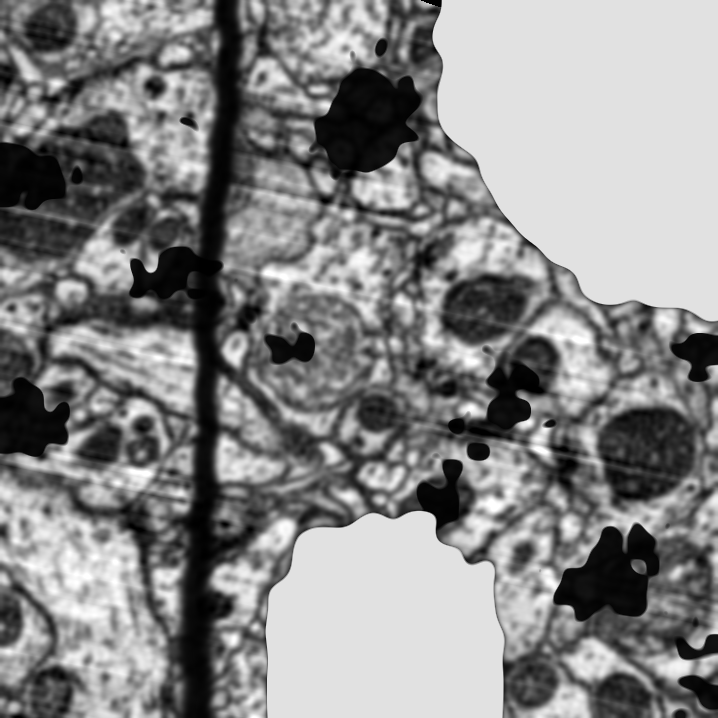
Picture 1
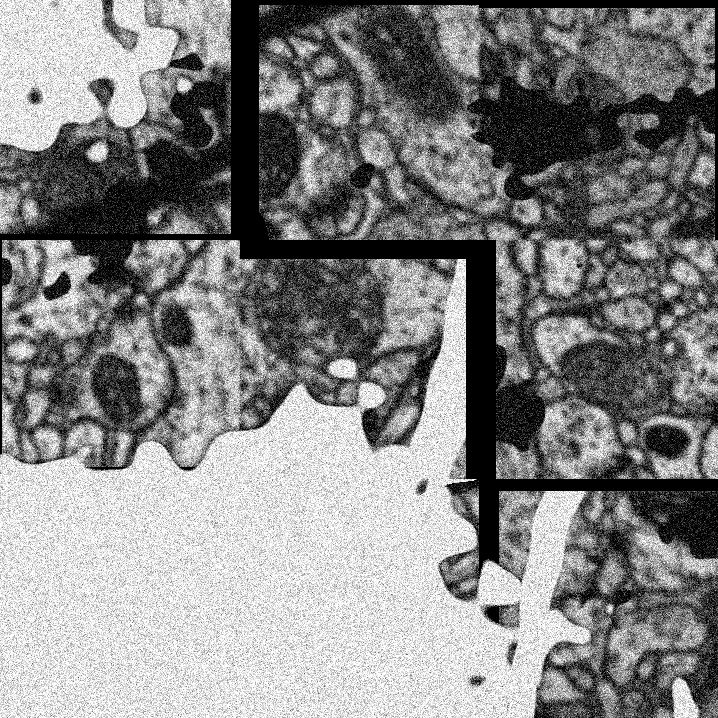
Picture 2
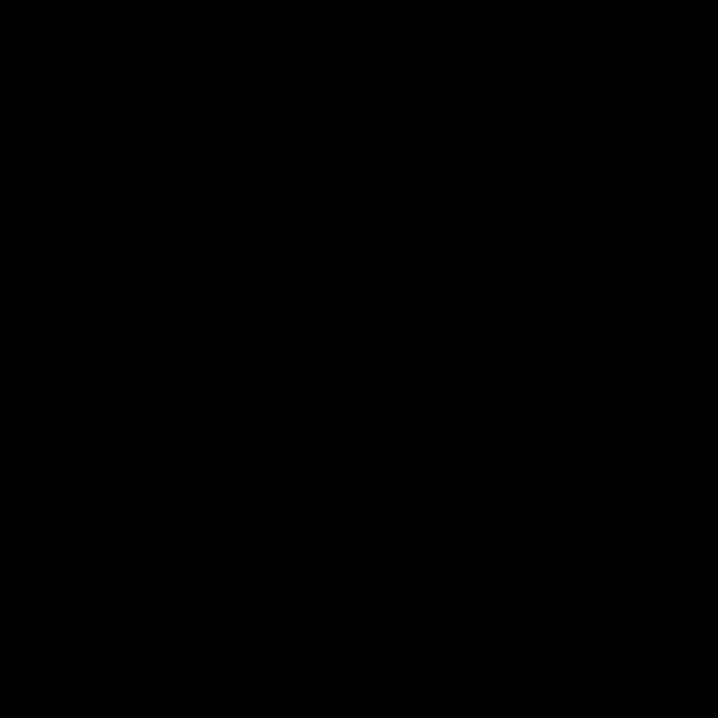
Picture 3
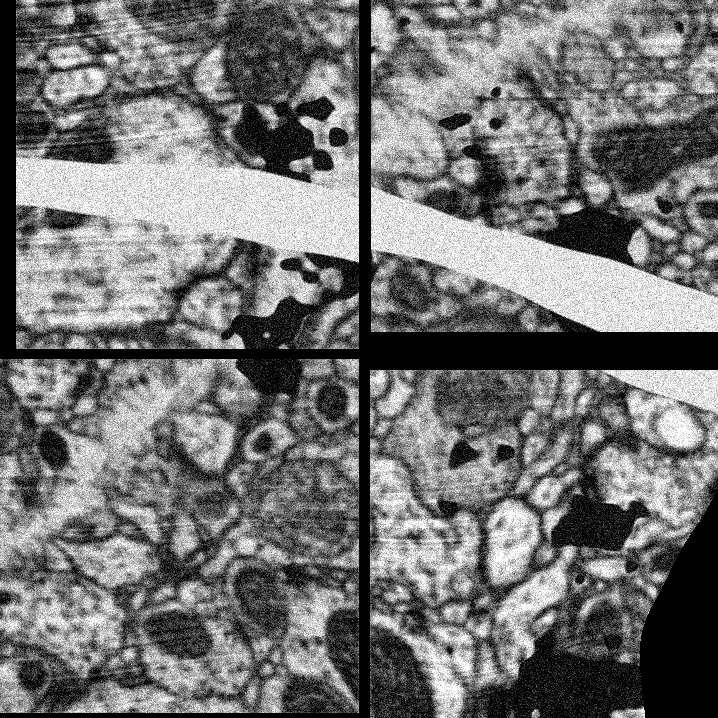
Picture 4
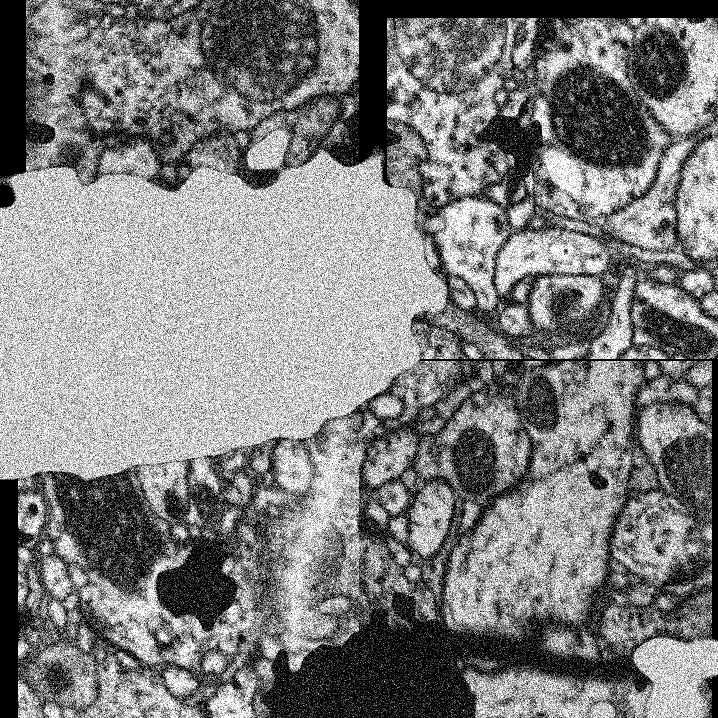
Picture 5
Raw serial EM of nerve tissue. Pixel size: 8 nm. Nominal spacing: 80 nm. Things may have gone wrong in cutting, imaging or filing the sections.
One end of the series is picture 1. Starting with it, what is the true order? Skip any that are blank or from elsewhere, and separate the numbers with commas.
1, 5, 2, 4

